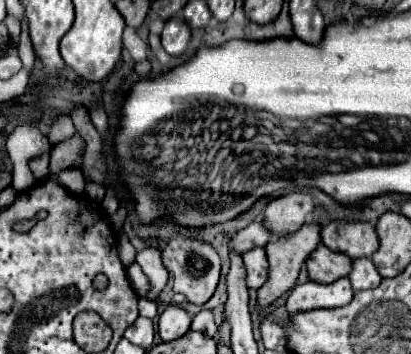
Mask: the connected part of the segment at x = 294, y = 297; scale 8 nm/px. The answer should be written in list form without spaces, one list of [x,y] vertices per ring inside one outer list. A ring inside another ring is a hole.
[[[347,277],[327,285],[321,285],[317,281],[307,281],[291,291],[287,299],[287,311],[291,315],[309,309],[333,309],[347,305],[351,299],[353,299],[353,287]]]

